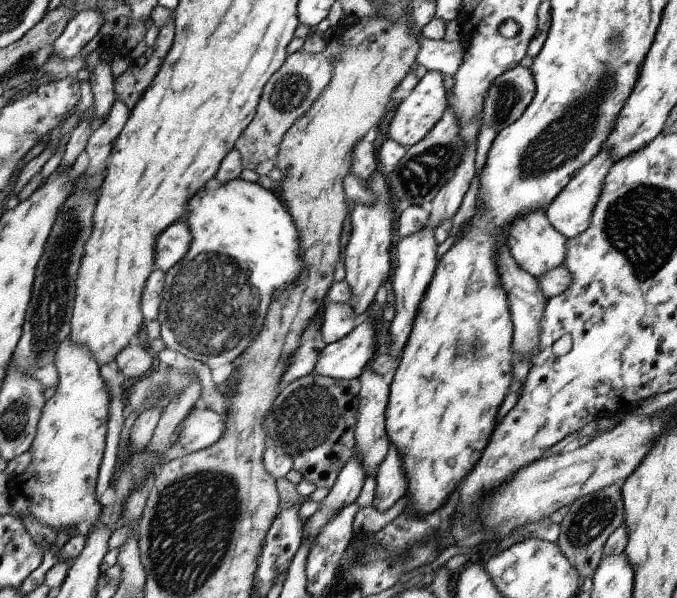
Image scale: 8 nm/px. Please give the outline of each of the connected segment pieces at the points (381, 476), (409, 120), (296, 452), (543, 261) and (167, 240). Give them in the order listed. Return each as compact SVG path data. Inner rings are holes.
M390 444L388 454L381 467L377 469L377 473L376 495L371 506L383 513L392 508L408 492L408 480L406 480L402 456L394 444Z
M427 71L426 75L420 78L418 84L414 86L414 89L410 90L410 96L396 108L396 114L392 116L388 126L391 140L410 149L414 144L423 140L424 136L440 121L446 106L447 92L444 87L443 74L437 71Z
M313 373L292 382L289 386L282 387L276 396L276 400L274 400L274 404L272 404L272 408L270 408L270 413L266 414L266 418L264 418L264 422L262 422L262 428L264 428L264 430L266 430L266 434L268 434L267 438L272 440L273 444L282 448L282 450L284 450L286 454L292 458L293 470L300 472L300 474L304 477L304 480L308 480L308 482L311 482L314 486L317 486L317 488L331 488L336 483L338 474L340 474L342 468L346 466L346 462L348 462L348 460L350 460L356 452L356 440L354 434L356 434L359 391L360 382L356 378L353 380L336 381L334 378L328 378Z
M543 210L526 212L524 216L516 218L516 222L508 226L506 240L508 240L507 246L514 261L535 279L540 278L542 274L548 274L548 270L554 270L566 262L567 239L552 227Z
M184 220L174 222L156 240L155 268L158 266L159 270L166 273L174 264L184 260L190 246L192 246L192 234L188 224Z

